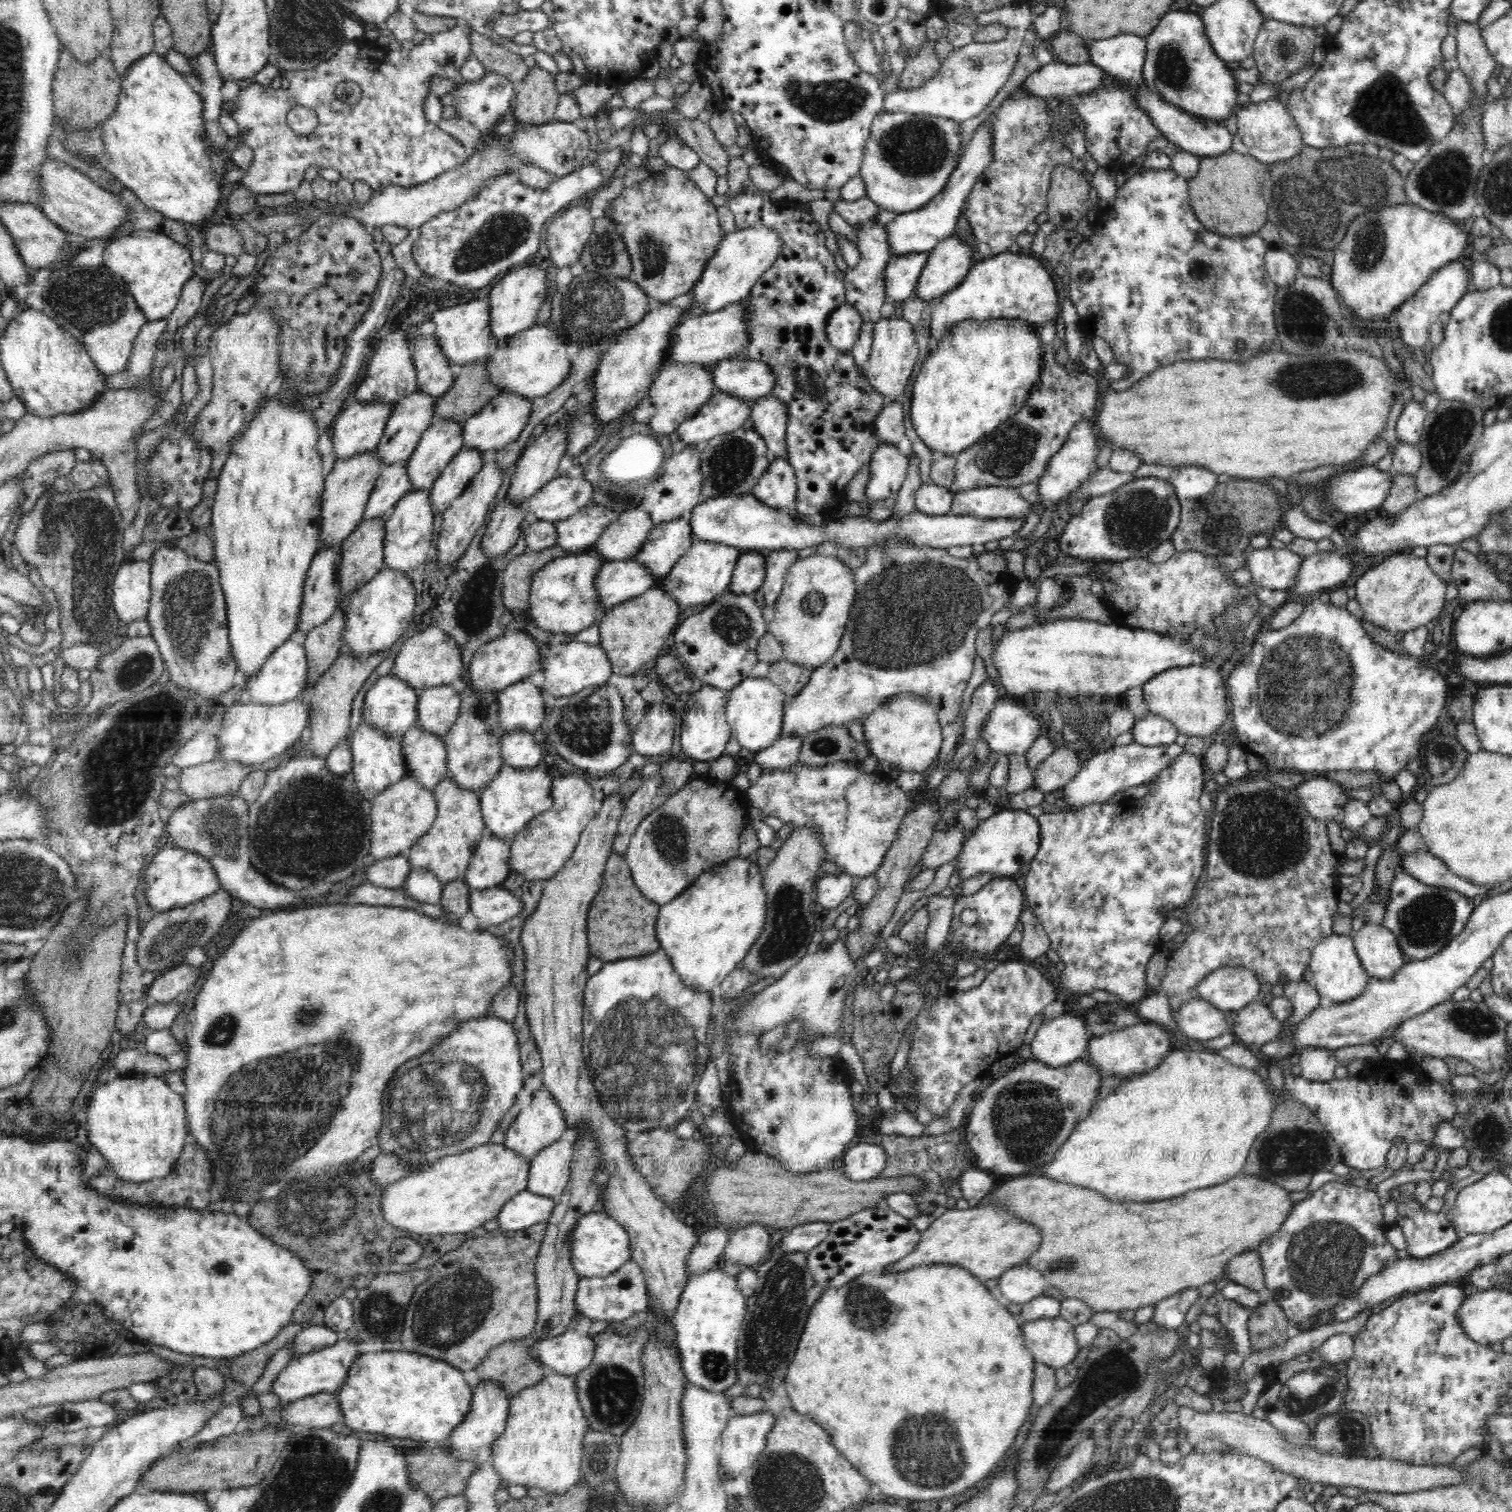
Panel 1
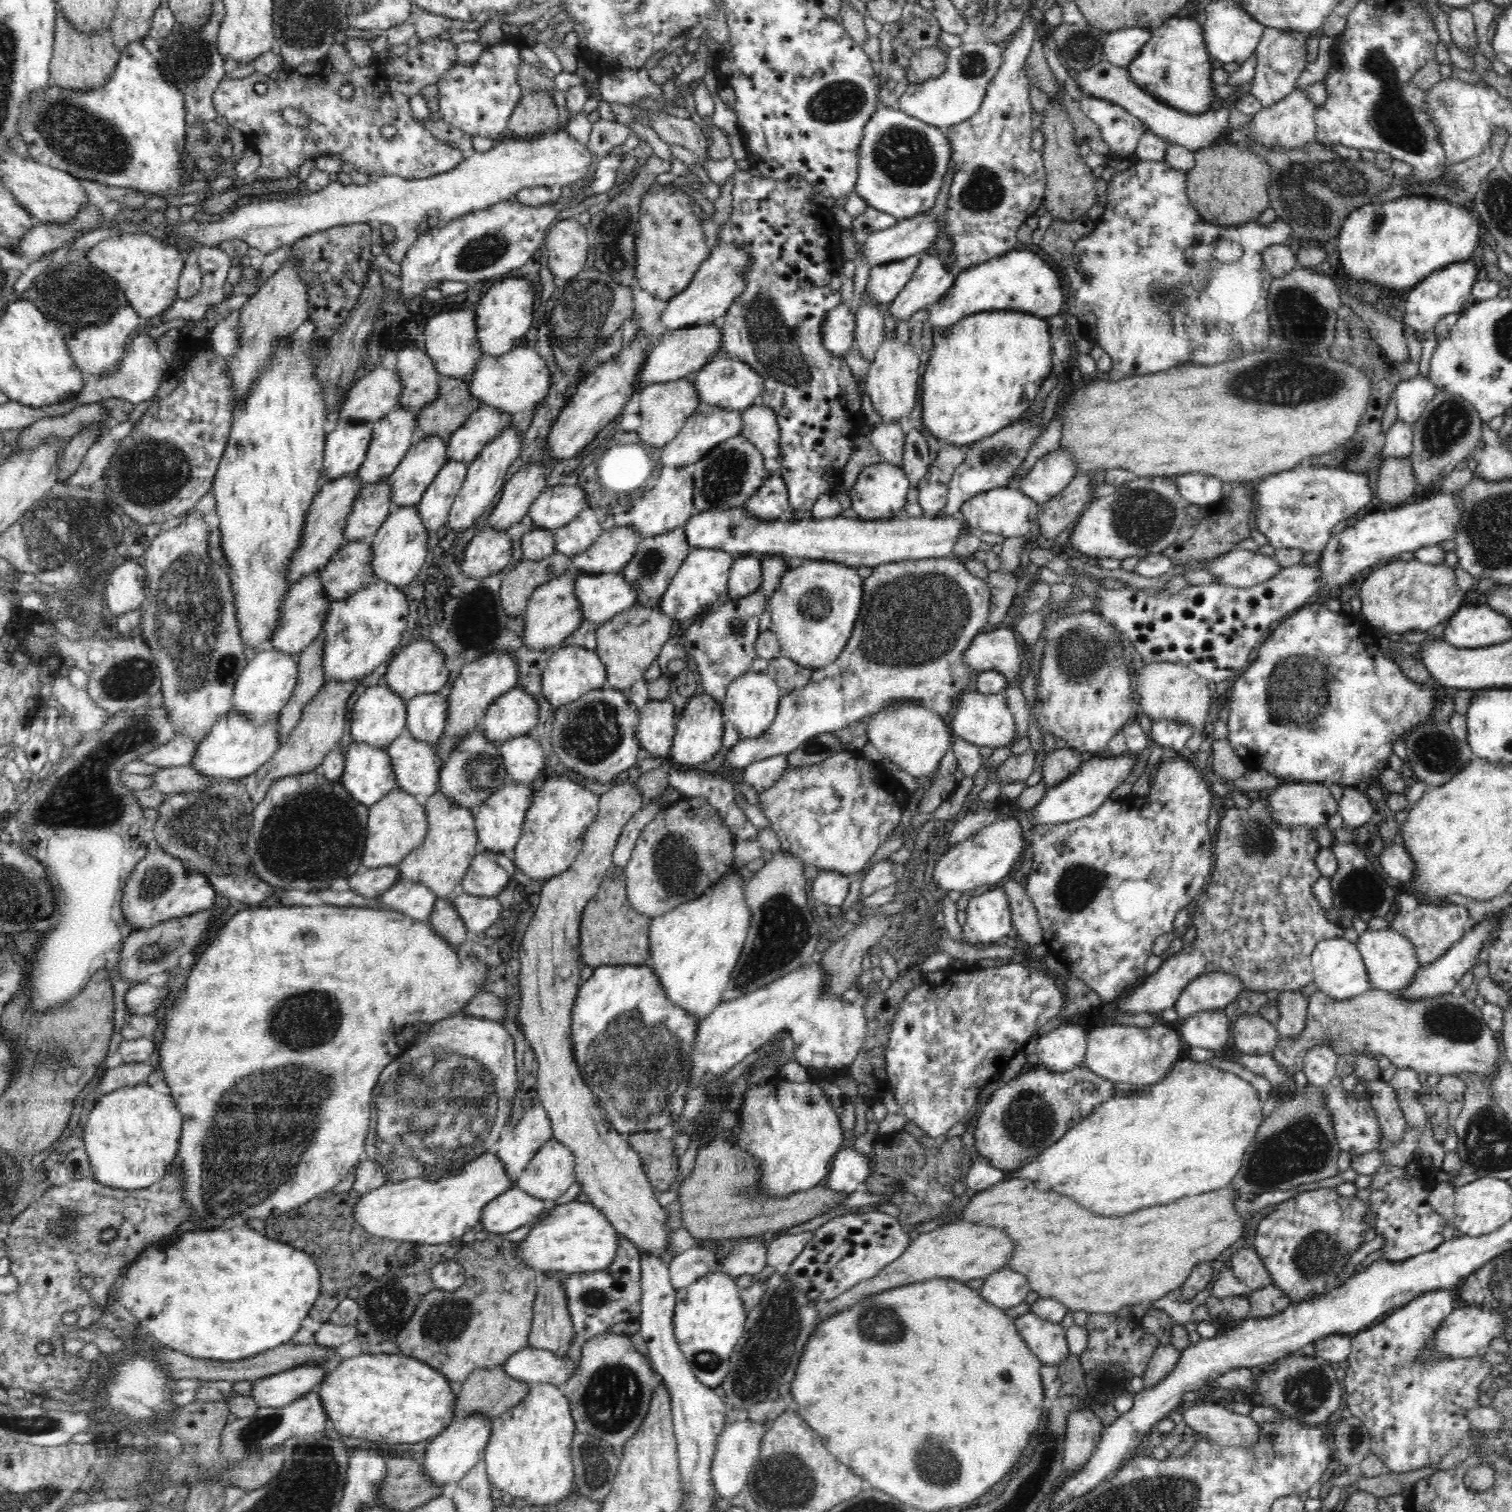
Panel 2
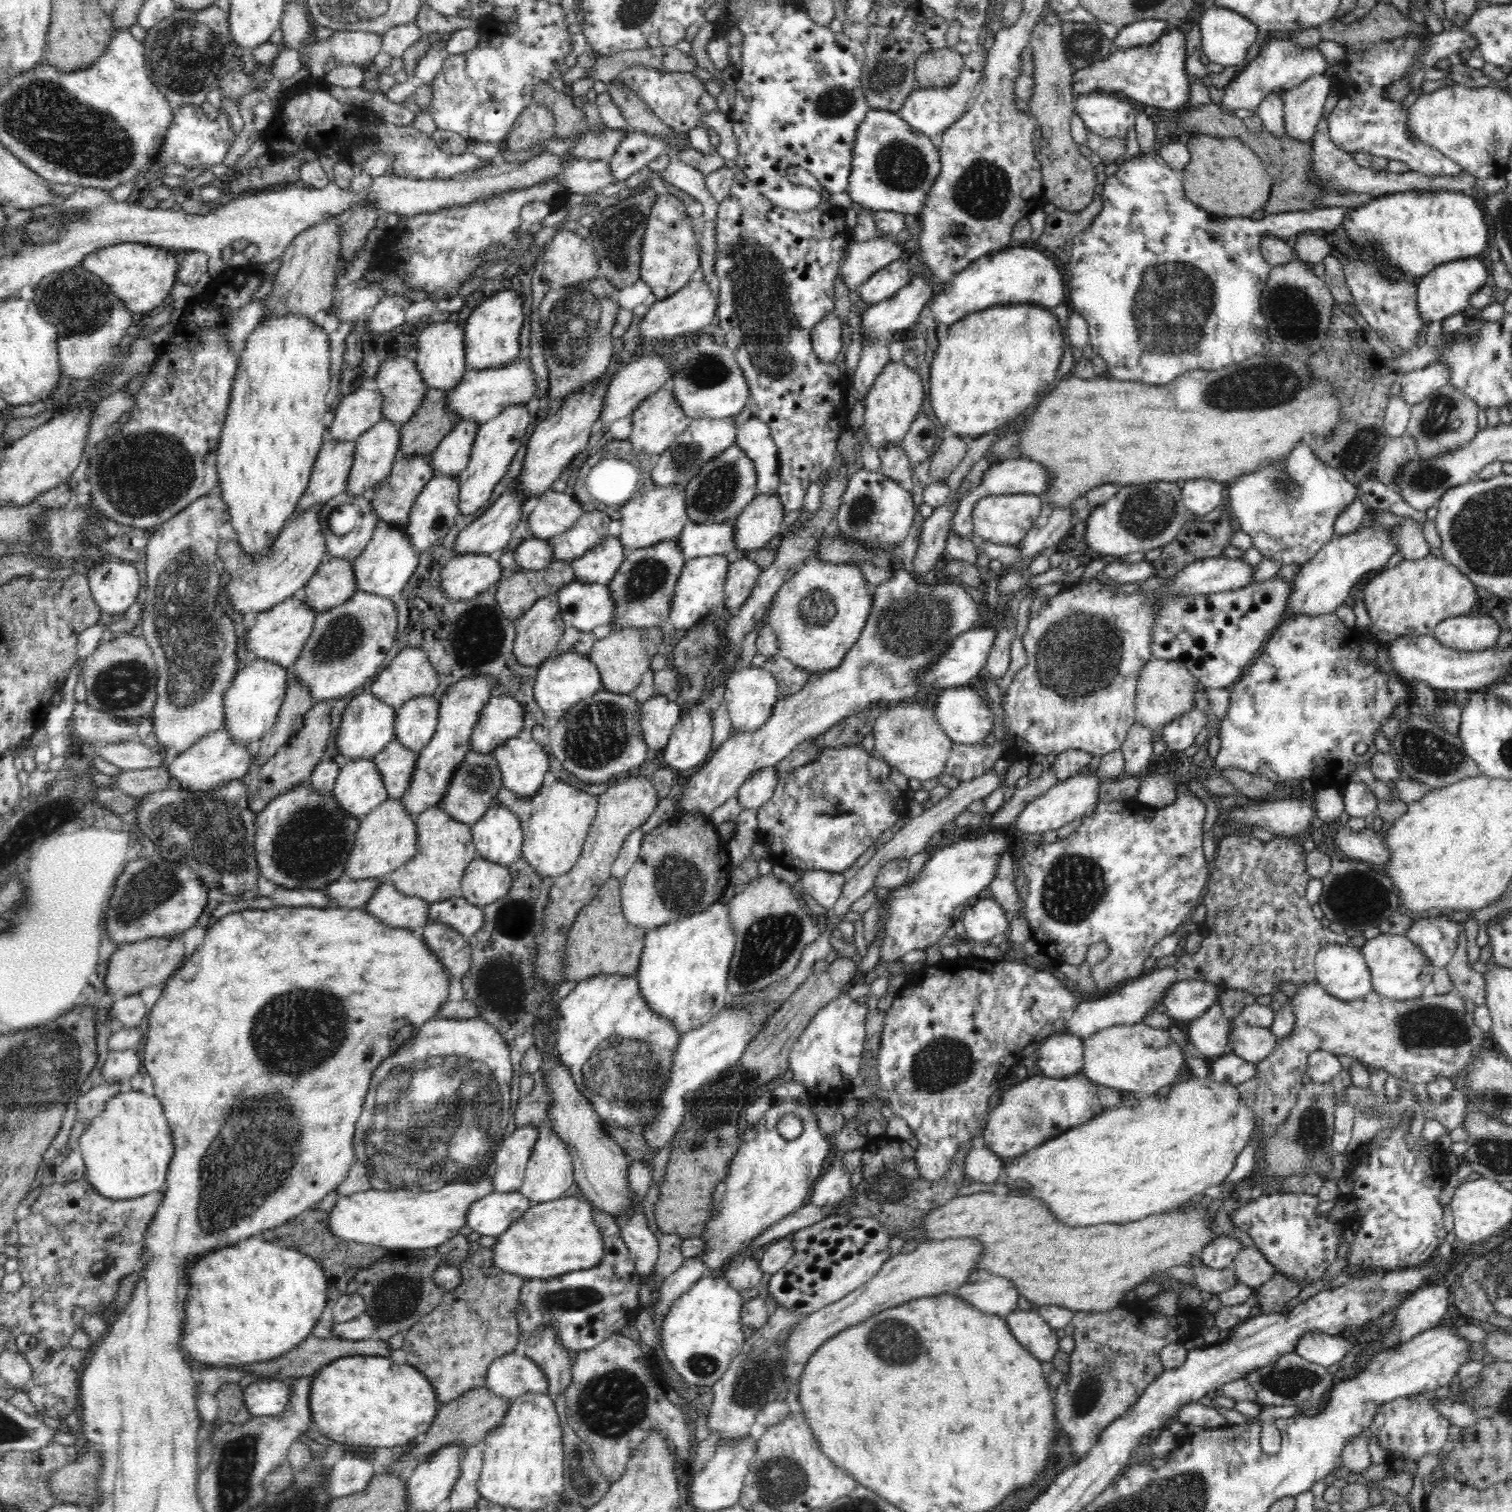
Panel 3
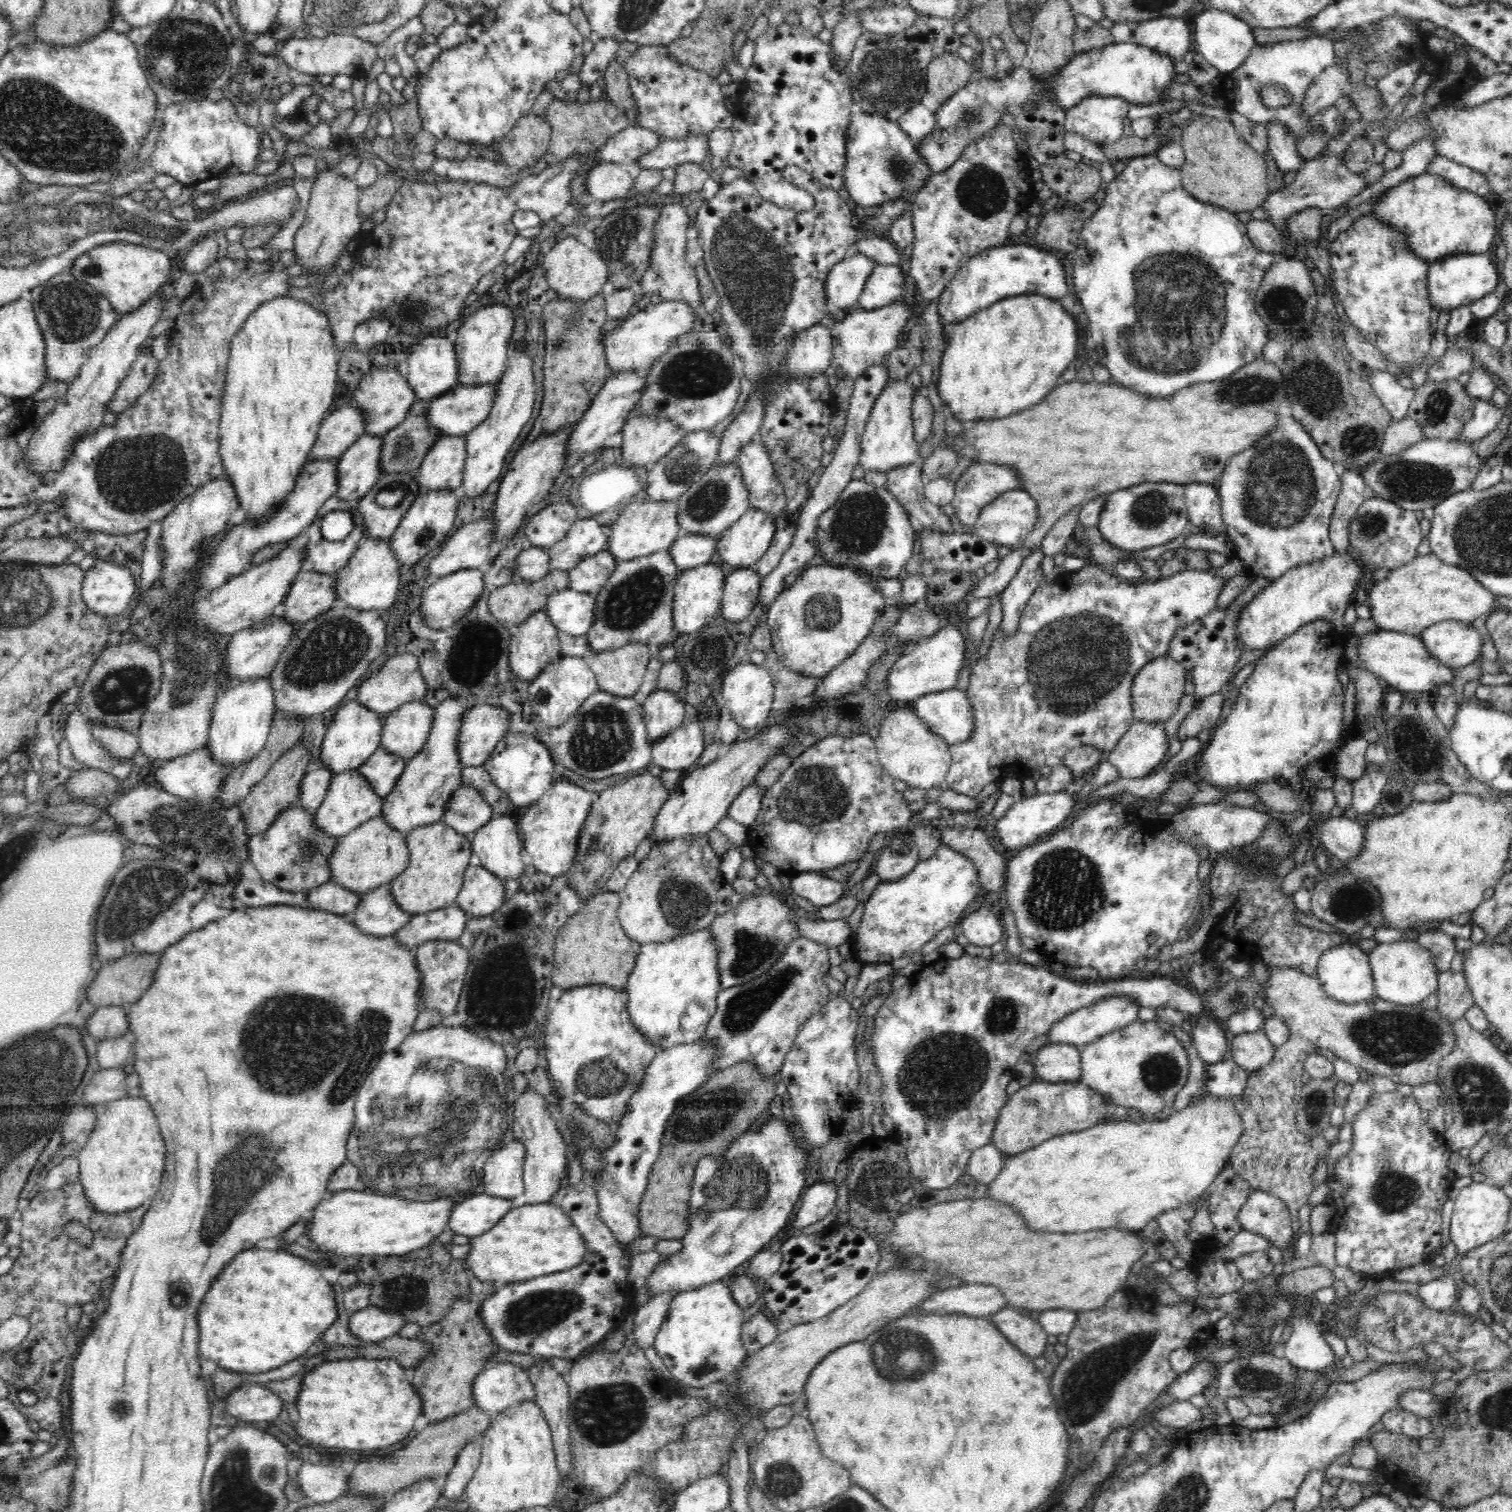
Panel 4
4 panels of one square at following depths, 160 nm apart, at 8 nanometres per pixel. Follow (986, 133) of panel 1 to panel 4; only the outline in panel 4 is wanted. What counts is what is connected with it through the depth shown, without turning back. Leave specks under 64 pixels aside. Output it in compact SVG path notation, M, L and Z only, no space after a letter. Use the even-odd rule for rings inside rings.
M860 252L849 253L835 264L826 277L825 299L828 308L850 311L857 307L860 293L877 265L875 260Z

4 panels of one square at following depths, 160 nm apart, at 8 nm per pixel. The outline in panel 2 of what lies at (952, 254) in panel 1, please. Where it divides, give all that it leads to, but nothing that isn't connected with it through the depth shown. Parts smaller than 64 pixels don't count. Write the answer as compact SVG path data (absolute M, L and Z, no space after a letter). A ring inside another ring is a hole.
M934 251L921 254L920 264L905 287L888 305L894 320L908 320L914 312L934 305L954 286L956 275L944 267Z

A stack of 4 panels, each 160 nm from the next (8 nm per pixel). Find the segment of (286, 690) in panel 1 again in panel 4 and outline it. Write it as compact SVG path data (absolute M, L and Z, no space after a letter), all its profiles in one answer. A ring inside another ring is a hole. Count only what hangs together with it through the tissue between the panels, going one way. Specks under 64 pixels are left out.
M268 676L248 678L234 688L222 689L215 702L208 731L206 747L210 751L211 758L222 764L230 764L232 768L256 758L266 744L276 712L274 691Z

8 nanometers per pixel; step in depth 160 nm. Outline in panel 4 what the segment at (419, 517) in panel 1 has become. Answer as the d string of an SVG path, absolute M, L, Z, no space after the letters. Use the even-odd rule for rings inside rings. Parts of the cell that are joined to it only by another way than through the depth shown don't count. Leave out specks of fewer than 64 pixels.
M364 538L358 548L350 556L346 566L335 573L334 592L337 600L341 600L346 607L356 611L378 611L394 604L394 596L398 594L399 566L390 548L389 539Z

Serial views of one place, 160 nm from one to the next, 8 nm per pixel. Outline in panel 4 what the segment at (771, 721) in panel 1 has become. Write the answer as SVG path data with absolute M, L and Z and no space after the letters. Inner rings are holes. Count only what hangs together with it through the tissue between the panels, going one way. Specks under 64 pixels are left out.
M745 659L725 672L719 680L722 689L721 703L730 710L733 719L742 729L755 729L766 724L772 710L774 685L771 674L761 665Z

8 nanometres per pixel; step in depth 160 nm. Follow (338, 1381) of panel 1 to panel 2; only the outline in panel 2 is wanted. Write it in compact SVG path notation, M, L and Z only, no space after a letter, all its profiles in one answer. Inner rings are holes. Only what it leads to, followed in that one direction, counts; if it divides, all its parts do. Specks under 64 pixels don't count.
M322 1365L297 1367L253 1381L249 1394L257 1408L280 1408L302 1398L307 1392L318 1390L328 1374Z

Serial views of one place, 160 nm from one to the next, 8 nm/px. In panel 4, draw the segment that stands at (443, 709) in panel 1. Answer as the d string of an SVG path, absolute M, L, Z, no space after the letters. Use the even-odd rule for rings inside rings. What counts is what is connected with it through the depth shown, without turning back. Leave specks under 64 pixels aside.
M422 700L404 703L384 715L381 747L390 754L411 759L428 740L434 709Z

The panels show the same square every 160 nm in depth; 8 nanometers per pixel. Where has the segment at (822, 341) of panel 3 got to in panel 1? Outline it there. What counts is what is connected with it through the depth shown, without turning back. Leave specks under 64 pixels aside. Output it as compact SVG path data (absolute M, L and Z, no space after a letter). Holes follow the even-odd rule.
M850 304L839 306L828 319L826 333L830 346L840 351L851 351L860 339L864 322L860 313Z

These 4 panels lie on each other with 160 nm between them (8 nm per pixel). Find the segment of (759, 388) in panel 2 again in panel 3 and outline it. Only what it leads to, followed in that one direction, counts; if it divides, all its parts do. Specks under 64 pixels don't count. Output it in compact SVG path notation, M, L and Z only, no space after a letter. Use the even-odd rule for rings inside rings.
M712 335L700 336L692 346L674 353L672 375L668 381L680 409L692 419L734 417L746 407L750 395L750 387L734 354L730 348L716 344Z

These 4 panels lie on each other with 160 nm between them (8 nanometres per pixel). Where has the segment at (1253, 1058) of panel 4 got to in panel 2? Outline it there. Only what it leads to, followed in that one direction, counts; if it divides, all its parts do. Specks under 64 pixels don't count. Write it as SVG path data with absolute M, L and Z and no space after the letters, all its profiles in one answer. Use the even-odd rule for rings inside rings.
M1257 1013L1244 1014L1232 1024L1234 1044L1242 1053L1270 1053L1280 1039L1276 1023L1268 1022Z

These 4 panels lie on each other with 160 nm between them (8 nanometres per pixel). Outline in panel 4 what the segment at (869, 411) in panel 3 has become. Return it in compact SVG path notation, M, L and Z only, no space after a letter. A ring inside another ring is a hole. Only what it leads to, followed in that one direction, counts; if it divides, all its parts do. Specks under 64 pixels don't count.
M888 380L884 391L878 396L874 409L865 424L861 440L860 468L866 472L882 472L906 467L920 461L920 450L914 439L912 400L919 390L905 380Z

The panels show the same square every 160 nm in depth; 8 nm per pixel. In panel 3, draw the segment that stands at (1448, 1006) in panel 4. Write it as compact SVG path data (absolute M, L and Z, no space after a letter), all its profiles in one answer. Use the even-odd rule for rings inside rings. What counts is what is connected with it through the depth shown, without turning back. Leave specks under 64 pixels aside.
M1459 925L1458 946L1452 961L1445 967L1450 980L1453 982L1452 992L1464 1000L1472 1000L1476 1005L1485 1004L1485 982L1483 974L1468 966L1467 937L1464 925Z

